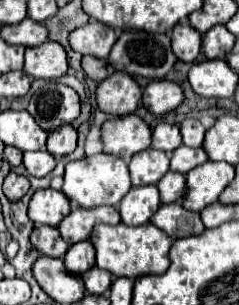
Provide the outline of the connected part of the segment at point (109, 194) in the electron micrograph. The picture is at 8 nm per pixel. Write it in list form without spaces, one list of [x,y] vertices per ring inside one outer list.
[[[97,153],[79,161],[71,161],[65,167],[65,183],[63,183],[63,193],[75,201],[77,205],[91,209],[91,207],[99,207],[99,205],[111,205],[117,207],[119,201],[127,195],[127,191],[131,189],[131,181],[129,181],[129,169],[127,163],[115,155],[107,155],[107,153]]]

